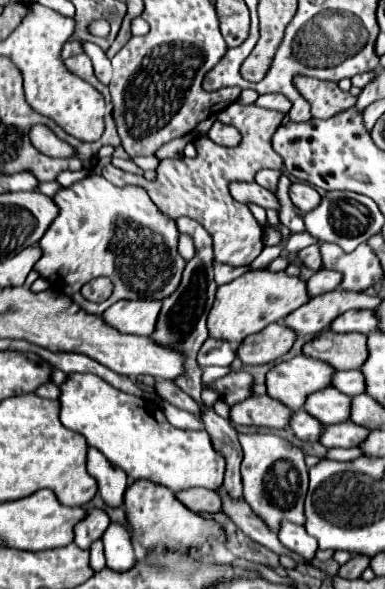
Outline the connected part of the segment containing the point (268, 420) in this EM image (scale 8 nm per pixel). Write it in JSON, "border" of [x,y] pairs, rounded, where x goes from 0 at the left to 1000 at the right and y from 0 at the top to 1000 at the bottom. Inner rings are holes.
{"border":[[[678,671],[678,674],[647,674],[642,681],[626,681],[621,688],[600,691],[600,715],[610,722],[642,722],[642,725],[699,725],[699,728],[740,728],[751,722],[751,708],[761,701],[730,688],[725,681]]]}

